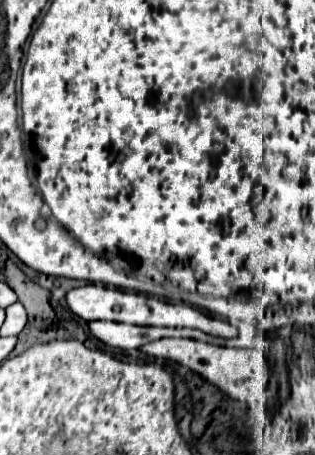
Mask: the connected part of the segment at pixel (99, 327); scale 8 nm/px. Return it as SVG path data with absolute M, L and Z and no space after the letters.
M92 321L90 331L106 345L120 347L120 349L138 349L162 337L188 337L188 339L198 339L212 345L228 347L226 339L202 333L198 329L162 329L162 327L138 327L138 325L114 323L114 321Z

